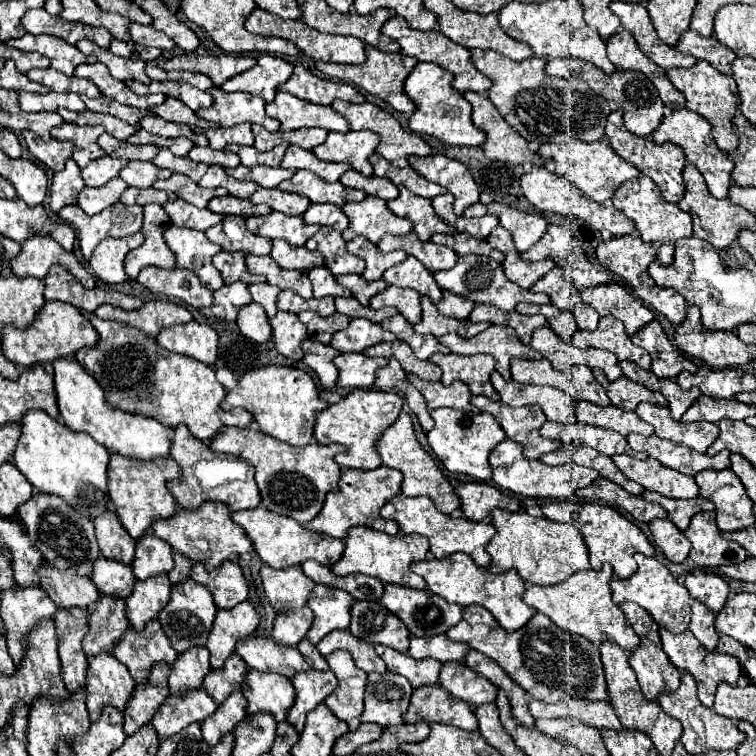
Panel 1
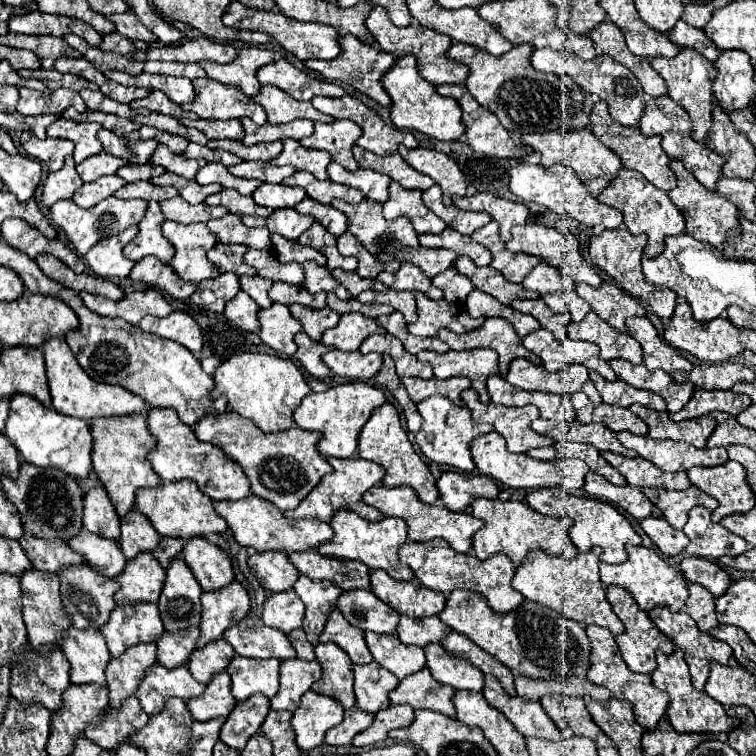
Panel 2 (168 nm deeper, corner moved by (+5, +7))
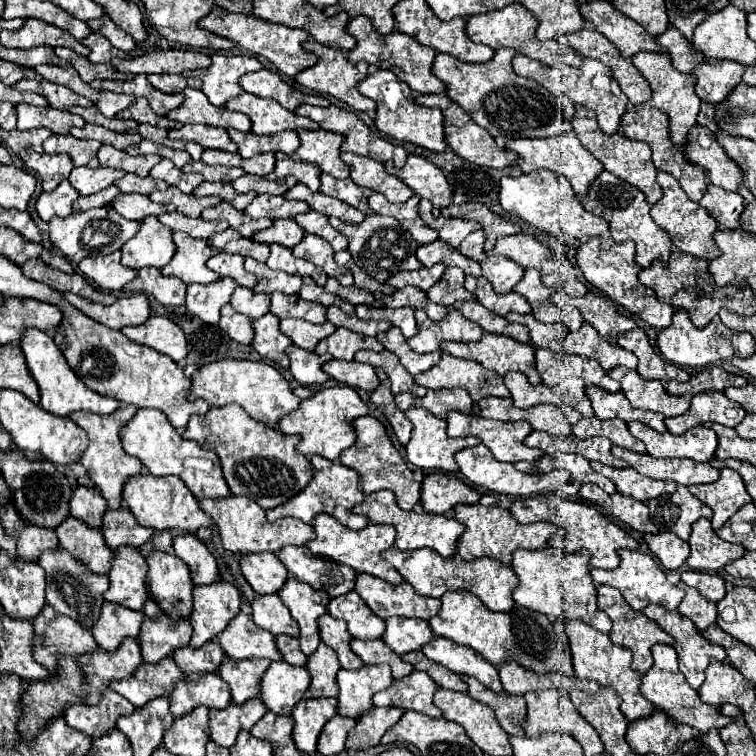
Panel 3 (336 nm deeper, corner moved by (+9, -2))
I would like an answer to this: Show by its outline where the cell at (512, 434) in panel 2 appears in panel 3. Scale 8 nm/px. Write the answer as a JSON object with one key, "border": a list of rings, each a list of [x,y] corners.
{"border":[[[463,413],[447,415],[447,435],[449,437],[479,437],[483,445],[487,445],[497,461],[537,461],[543,457],[541,449],[527,449],[523,439],[531,433],[531,425],[527,421],[517,423],[501,423],[483,417],[467,417]]]}

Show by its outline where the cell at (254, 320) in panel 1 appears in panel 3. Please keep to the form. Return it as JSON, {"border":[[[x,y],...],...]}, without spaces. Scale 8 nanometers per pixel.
{"border":[[[225,305],[221,309],[221,321],[219,321],[219,327],[237,343],[245,343],[249,345],[253,341],[253,325],[251,325],[251,319],[237,313],[231,305]]]}

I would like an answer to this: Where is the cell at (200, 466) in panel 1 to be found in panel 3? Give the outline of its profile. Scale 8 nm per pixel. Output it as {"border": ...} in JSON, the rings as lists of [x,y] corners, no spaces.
{"border":[[[139,409],[131,421],[123,425],[119,431],[121,435],[121,445],[129,455],[135,455],[149,473],[155,477],[163,475],[177,475],[185,481],[189,491],[195,495],[195,499],[203,497],[227,497],[229,489],[227,483],[223,481],[219,457],[213,451],[203,449],[195,441],[185,441],[167,421],[167,417],[157,411],[157,409]]]}

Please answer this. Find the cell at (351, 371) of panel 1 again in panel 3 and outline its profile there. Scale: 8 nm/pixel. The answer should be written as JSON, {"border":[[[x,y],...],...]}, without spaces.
{"border":[[[331,359],[323,365],[323,371],[327,375],[331,375],[335,381],[349,385],[349,387],[355,387],[355,389],[363,389],[367,393],[375,391],[379,385],[375,369],[371,365],[365,365],[365,363]]]}

